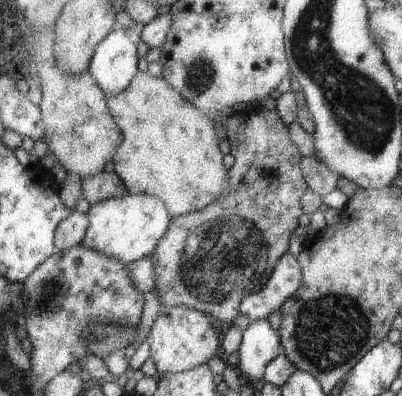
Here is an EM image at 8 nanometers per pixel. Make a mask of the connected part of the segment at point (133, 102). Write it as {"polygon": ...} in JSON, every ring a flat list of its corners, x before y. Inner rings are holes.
{"polygon":[[141,71,135,76,133,83,131,83,130,88,126,92,119,93,115,97,109,97,107,103,124,137,123,143,116,149,115,157,112,159,114,171,123,179,123,183,125,183,129,192,132,194,147,193,147,195,162,198,166,202,167,209,170,210,171,215,177,217,187,215,188,213,195,213,201,211,201,209,207,209,209,205,213,205,215,201,219,201,219,197,223,197,229,191,230,171,225,169,225,165,223,165,223,151,219,149,221,139,217,137,216,120,211,120,207,116,207,113,195,107,186,97,183,97,183,94,178,89,175,89,175,86,171,85,170,81,167,81,161,75,155,76,149,72]]}

